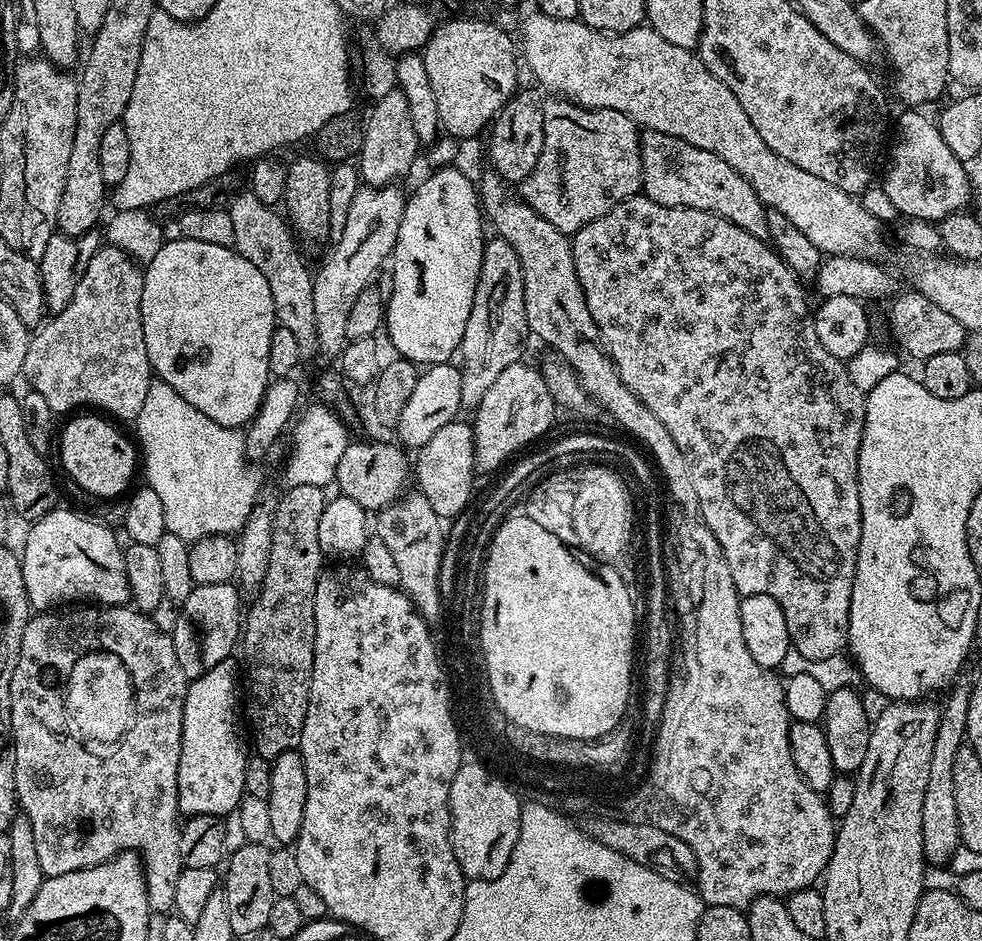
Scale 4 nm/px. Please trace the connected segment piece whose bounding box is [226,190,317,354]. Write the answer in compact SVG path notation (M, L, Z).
M250 190L241 191L231 197L226 210L230 214L230 222L234 222L236 252L242 254L246 262L254 262L254 266L258 266L262 278L266 278L270 286L270 298L274 298L274 310L279 327L294 333L294 338L298 338L301 353L315 353L317 347L313 273L310 268L308 272L299 250L296 249L298 240L287 219L273 205L258 202L258 198L254 198Z

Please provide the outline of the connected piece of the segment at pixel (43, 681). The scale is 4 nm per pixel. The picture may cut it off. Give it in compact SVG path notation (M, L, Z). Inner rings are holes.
M76 606L73 612L68 610L52 610L47 614L36 614L31 617L22 634L22 650L18 662L14 666L14 678L10 678L10 710L12 711L12 753L14 754L14 786L16 787L16 799L19 811L30 822L30 830L34 830L34 843L38 853L38 862L42 866L45 877L58 874L70 874L74 870L91 868L94 863L92 857L92 840L104 840L113 853L135 852L139 855L144 866L144 881L148 887L148 906L152 912L171 913L174 909L174 894L176 893L178 874L184 869L180 860L180 830L182 827L182 813L178 806L178 762L182 754L182 714L186 702L186 690L190 683L187 674L178 666L178 654L174 654L174 642L167 631L164 632L152 621L151 615L145 614L132 606ZM104 646L114 652L120 652L120 656L128 662L132 668L138 690L134 690L134 696L138 700L130 700L130 732L120 732L112 740L92 740L86 738L80 728L74 722L72 710L70 710L70 692L72 692L72 676L78 664L86 658L92 658L86 648Z

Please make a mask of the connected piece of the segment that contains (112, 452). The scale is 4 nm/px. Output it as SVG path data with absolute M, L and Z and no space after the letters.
M84 414L73 415L73 420L58 432L58 452L60 448L60 464L65 474L92 496L123 497L133 487L132 475L138 472L137 445L133 441L131 444L111 419L100 414L80 415Z

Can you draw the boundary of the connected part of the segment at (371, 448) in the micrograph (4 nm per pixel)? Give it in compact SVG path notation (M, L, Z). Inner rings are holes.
M349 442L342 458L338 461L338 470L334 481L339 495L354 498L369 514L379 513L381 508L396 503L410 484L410 456L399 443L392 444L356 444Z

